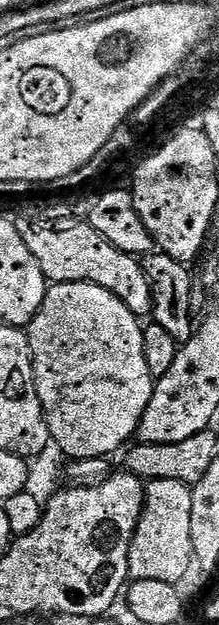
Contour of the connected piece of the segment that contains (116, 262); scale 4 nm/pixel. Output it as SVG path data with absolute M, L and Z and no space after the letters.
M20 219L17 227L25 246L29 246L29 254L37 258L51 284L96 284L112 292L134 316L147 318L154 313L153 290L140 257L117 250L117 246L101 238L90 223L75 224L72 228L50 228L35 220Z

